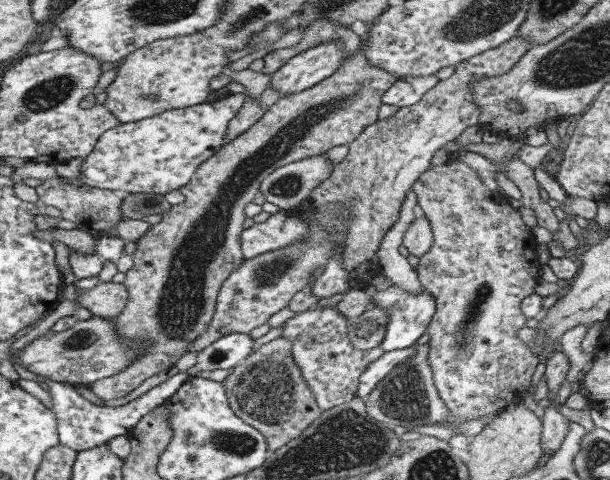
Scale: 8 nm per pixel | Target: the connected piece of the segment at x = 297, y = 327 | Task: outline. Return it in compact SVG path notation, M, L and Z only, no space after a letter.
M316 306L297 312L295 317L284 322L281 336L292 342L296 366L323 411L353 400L359 377L365 372L367 365L384 353L381 346L365 350L355 348L348 337L348 322L349 319L339 314L336 307L316 309Z

